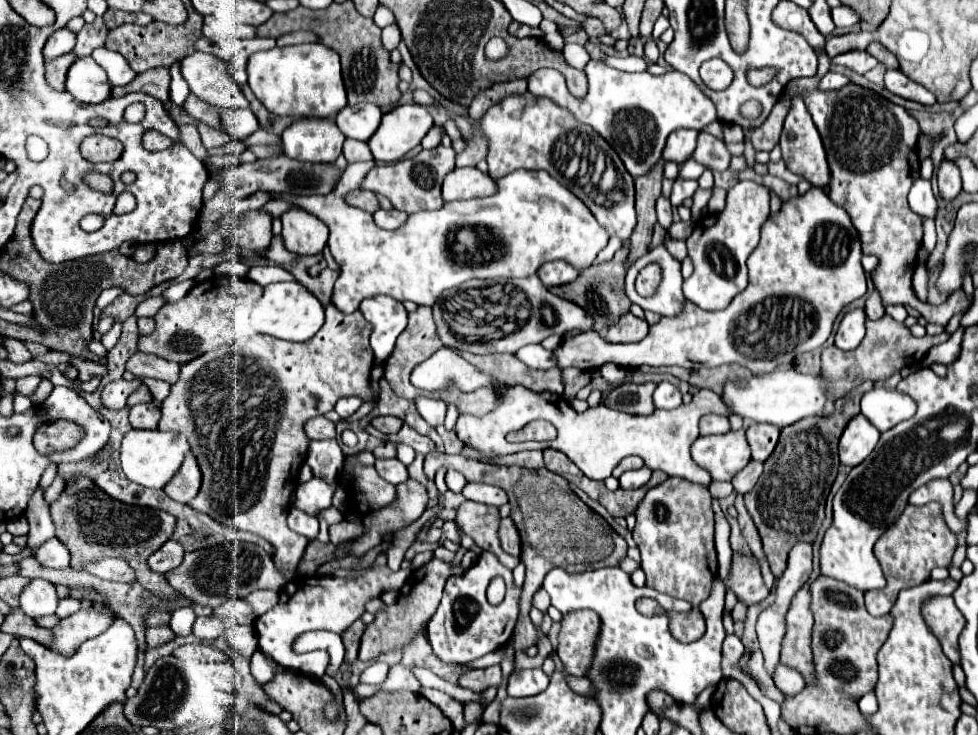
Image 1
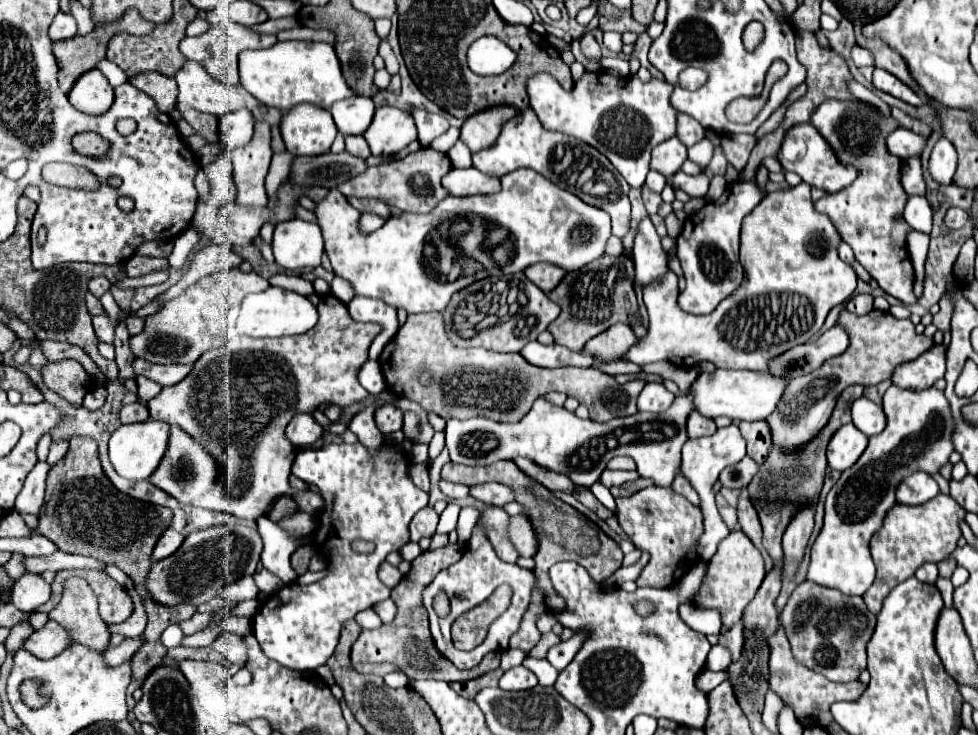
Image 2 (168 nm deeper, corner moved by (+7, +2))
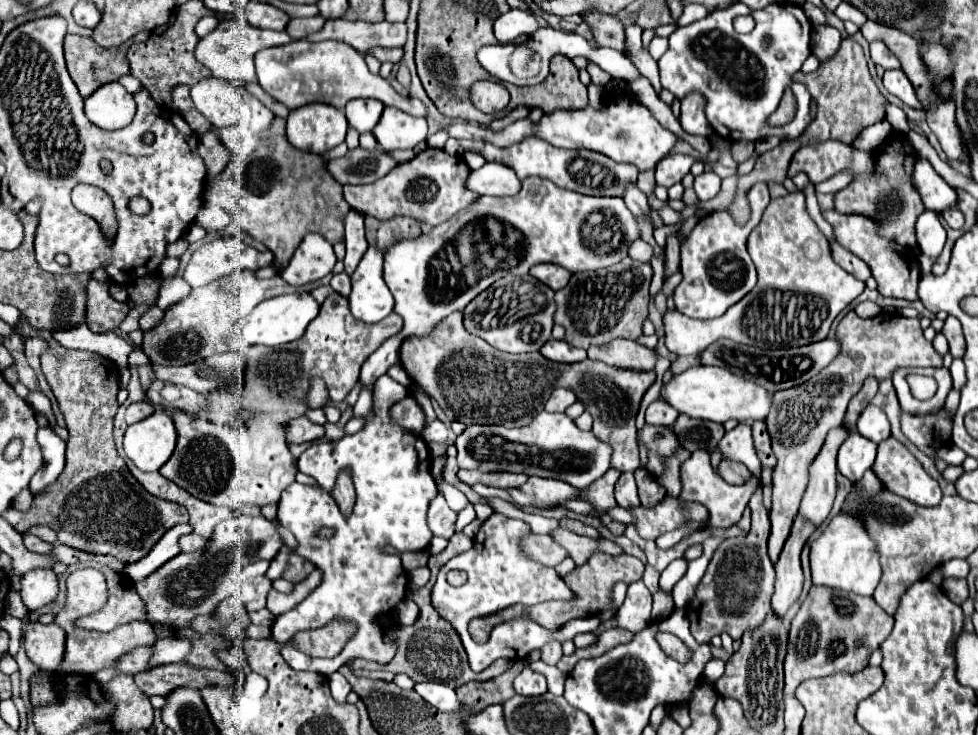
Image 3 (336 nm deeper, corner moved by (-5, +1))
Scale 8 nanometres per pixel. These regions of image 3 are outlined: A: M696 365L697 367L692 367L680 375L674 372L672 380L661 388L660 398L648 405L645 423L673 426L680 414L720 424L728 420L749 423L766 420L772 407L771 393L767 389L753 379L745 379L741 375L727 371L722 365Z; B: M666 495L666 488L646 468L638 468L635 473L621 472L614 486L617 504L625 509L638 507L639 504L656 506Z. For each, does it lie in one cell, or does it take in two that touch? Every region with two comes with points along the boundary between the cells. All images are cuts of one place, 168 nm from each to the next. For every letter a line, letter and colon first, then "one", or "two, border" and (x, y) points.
A: two, border (660, 396), (670, 403), (680, 413)
B: two, border (634, 473), (636, 491), (641, 503)

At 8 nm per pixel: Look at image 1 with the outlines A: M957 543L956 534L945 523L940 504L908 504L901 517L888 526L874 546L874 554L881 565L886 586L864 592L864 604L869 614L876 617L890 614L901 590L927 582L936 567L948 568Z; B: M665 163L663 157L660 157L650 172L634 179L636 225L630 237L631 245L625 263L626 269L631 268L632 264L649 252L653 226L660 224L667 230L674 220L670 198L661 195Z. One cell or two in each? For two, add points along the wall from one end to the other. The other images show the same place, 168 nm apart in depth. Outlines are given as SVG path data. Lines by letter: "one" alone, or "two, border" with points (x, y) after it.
A: one
B: two, border (661, 195), (655, 202), (655, 215), (658, 223)

